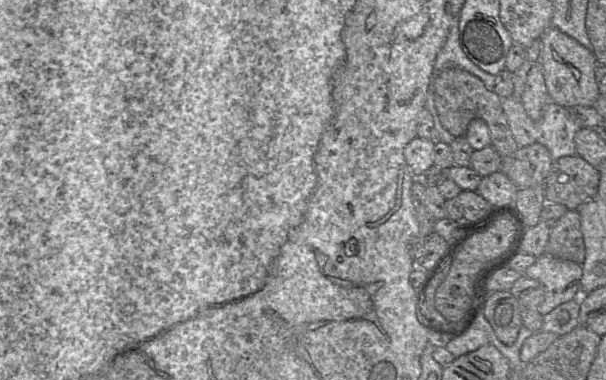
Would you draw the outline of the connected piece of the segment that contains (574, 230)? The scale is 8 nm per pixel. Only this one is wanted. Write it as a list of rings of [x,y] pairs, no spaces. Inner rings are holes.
[[[568,210],[552,225],[545,253],[580,265],[584,262],[585,245],[576,210]]]

